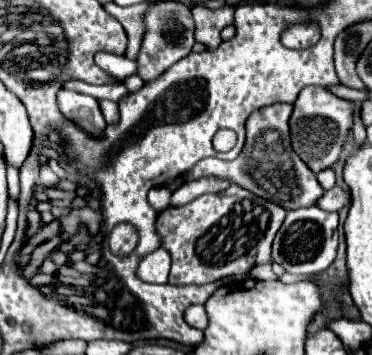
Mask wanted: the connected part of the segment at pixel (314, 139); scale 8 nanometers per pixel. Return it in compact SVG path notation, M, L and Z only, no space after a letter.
M304 87L298 93L298 99L294 101L294 111L290 117L292 149L314 173L332 167L342 153L348 131L352 129L352 117L354 117L352 101L340 99L320 87Z

